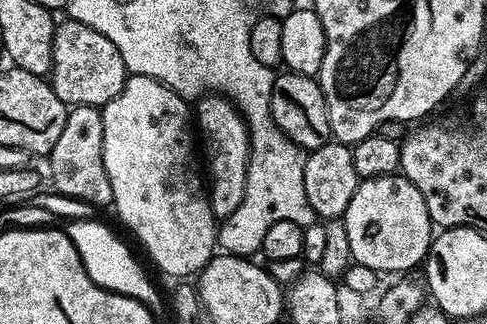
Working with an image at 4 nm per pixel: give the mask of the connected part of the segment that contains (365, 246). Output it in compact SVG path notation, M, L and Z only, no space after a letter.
M401 173L373 177L360 182L353 193L353 201L349 201L349 209L342 218L345 229L349 233L349 249L351 258L356 264L368 266L371 270L387 270L394 273L407 273L410 267L424 262L427 252L431 250L433 224L429 217L429 209L425 209L425 197Z

